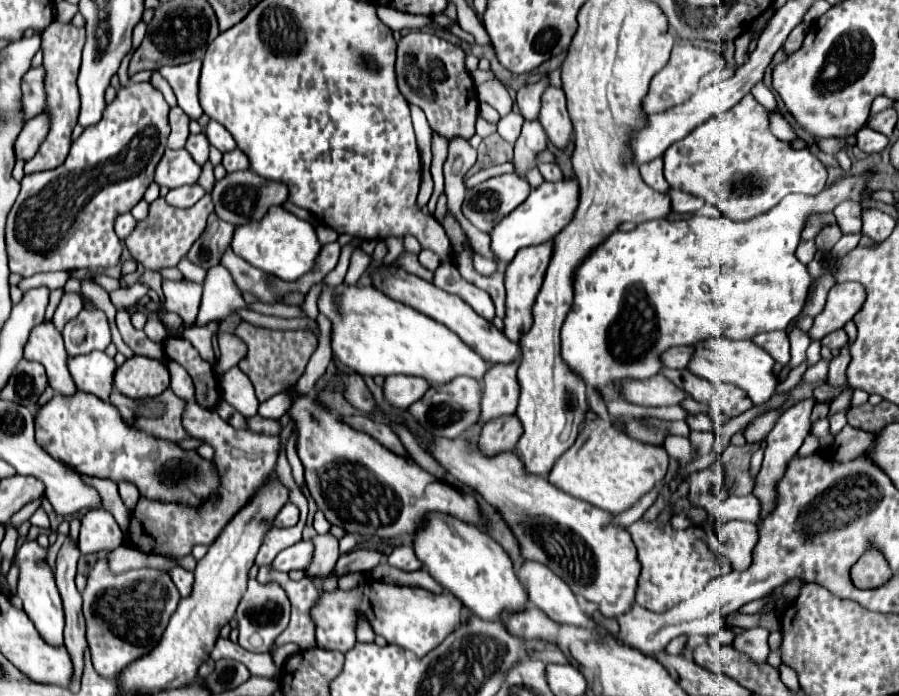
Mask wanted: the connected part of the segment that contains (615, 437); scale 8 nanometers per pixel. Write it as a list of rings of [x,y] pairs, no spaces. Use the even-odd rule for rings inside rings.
[[[591,391],[589,400],[597,419],[583,423],[577,441],[555,461],[547,481],[563,493],[619,515],[637,503],[639,497],[651,491],[659,479],[665,477],[669,469],[669,455],[663,447],[657,449],[655,445],[645,445],[643,441],[613,429],[604,399],[597,391]]]

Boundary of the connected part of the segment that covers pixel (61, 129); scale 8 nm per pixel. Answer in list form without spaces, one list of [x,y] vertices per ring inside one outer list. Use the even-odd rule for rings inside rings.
[[[53,23],[43,31],[43,55],[45,55],[45,89],[47,89],[47,111],[51,113],[51,131],[47,139],[43,141],[41,149],[33,159],[25,163],[25,173],[35,173],[35,171],[47,171],[59,167],[65,157],[69,155],[71,147],[71,131],[77,125],[77,115],[79,115],[79,91],[77,91],[77,75],[79,75],[79,65],[81,65],[81,51],[85,45],[85,33],[83,29],[73,27],[71,23]]]

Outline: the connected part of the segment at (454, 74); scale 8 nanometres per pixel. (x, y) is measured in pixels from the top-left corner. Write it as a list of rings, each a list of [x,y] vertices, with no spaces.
[[[411,31],[397,45],[397,83],[403,97],[421,107],[429,125],[443,137],[467,137],[475,133],[475,119],[479,115],[479,101],[475,83],[465,69],[465,51],[435,33]]]

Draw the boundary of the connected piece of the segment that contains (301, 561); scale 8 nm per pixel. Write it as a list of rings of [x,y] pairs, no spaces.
[[[299,541],[297,545],[283,549],[275,557],[271,567],[275,567],[277,571],[285,571],[285,573],[289,573],[291,569],[303,571],[311,563],[311,555],[313,555],[313,543],[311,541]]]

